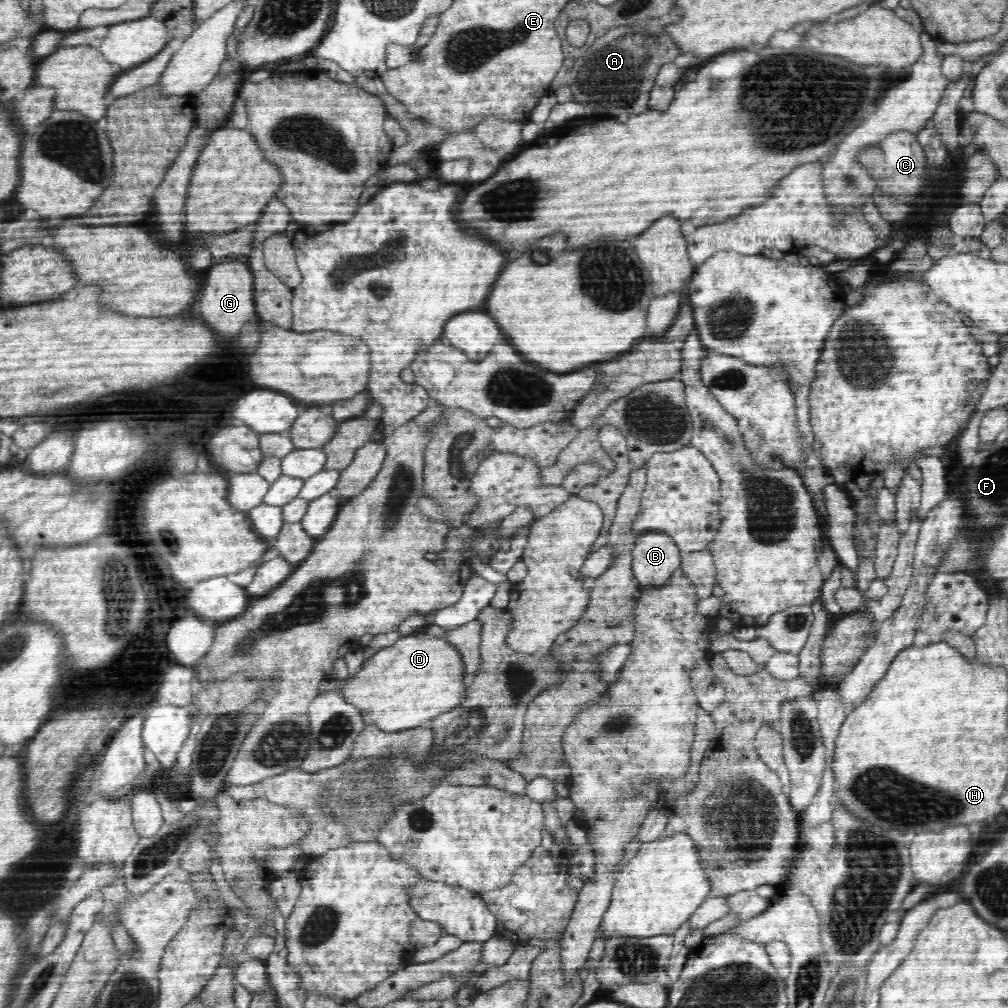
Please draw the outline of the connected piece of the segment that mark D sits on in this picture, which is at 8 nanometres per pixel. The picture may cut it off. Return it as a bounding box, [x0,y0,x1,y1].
[340,633,470,733]

